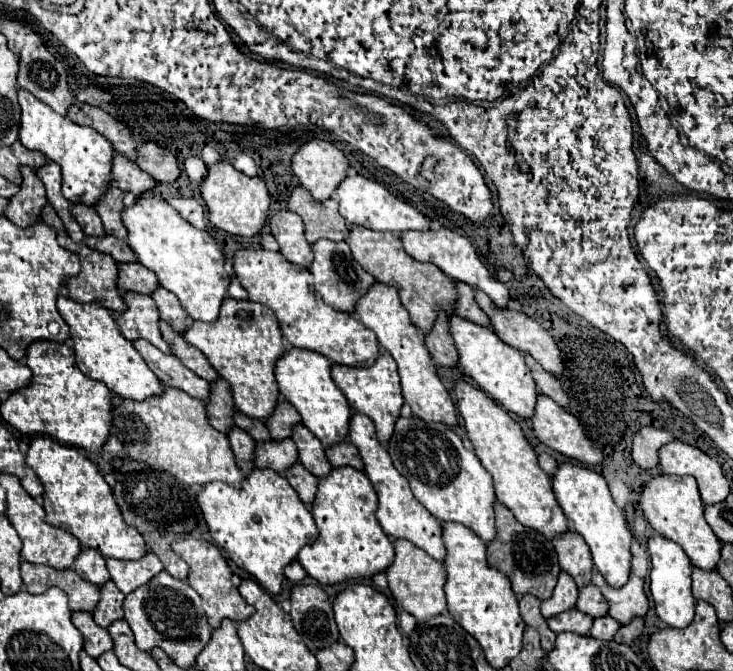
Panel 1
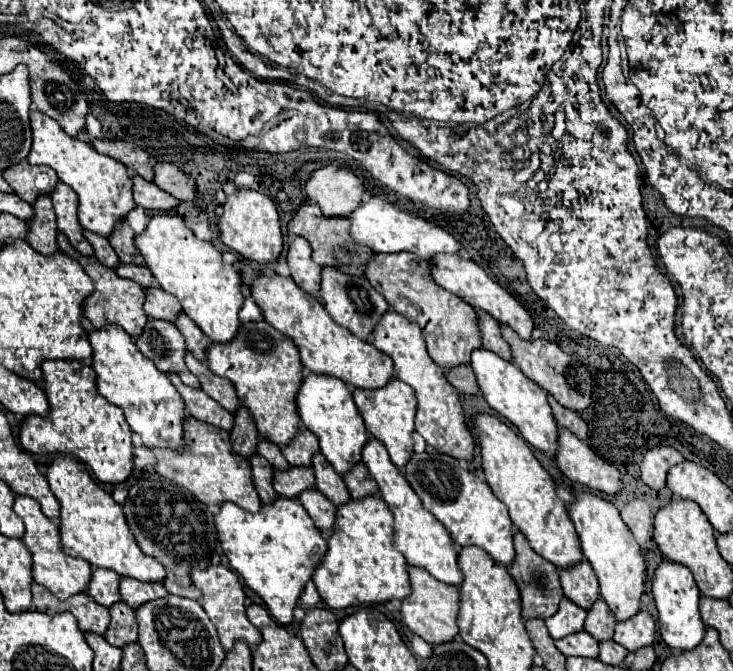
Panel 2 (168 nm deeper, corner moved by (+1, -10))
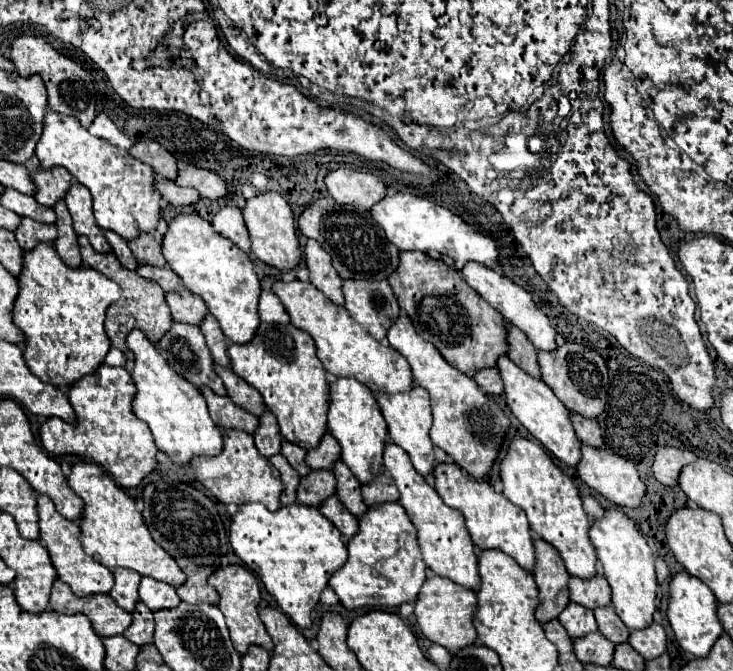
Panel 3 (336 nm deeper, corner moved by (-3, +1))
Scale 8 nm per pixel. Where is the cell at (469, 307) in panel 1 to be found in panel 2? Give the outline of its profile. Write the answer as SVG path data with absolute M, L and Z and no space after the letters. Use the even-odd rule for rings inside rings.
M486 312L478 316L478 330L480 330L480 338L482 338L482 346L486 350L492 350L496 354L500 354L500 358L504 360L510 360L510 348L506 344L506 340L500 336L500 328L498 328L498 322L488 316Z

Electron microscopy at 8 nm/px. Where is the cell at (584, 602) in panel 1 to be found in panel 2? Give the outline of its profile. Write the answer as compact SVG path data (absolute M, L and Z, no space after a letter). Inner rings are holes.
M598 598L592 604L592 608L586 612L584 630L590 632L598 642L612 638L612 632L614 632L614 616L612 616L612 610L608 608L608 604L602 598Z

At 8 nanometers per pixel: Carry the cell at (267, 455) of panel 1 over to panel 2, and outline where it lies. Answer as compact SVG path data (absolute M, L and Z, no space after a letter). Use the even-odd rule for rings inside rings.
M290 466L288 470L274 468L272 486L280 496L296 498L302 490L314 488L312 466Z

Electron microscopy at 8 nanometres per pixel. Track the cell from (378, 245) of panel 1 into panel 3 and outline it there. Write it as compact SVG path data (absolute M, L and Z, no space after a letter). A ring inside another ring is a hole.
M404 251L400 255L400 269L388 277L388 283L398 297L402 313L414 323L416 333L430 341L458 371L474 375L480 369L496 367L498 359L508 353L504 317L500 317L500 313L496 313L470 285L466 285L460 273L444 261L436 261L420 251ZM424 297L444 297L448 303L422 303Z

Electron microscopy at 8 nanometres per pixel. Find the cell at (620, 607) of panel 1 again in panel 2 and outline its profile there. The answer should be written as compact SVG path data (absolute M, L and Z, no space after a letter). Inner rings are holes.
M640 610L636 612L630 620L616 622L616 632L614 632L614 642L622 644L626 650L636 650L642 646L650 646L656 636L656 624L654 618Z

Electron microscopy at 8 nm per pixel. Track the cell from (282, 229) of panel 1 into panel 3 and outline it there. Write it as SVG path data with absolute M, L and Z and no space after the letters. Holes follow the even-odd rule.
M308 239L306 249L306 265L310 271L310 281L316 289L320 289L330 301L336 305L344 305L344 293L342 293L342 279L332 267L330 255L318 245L318 241Z

